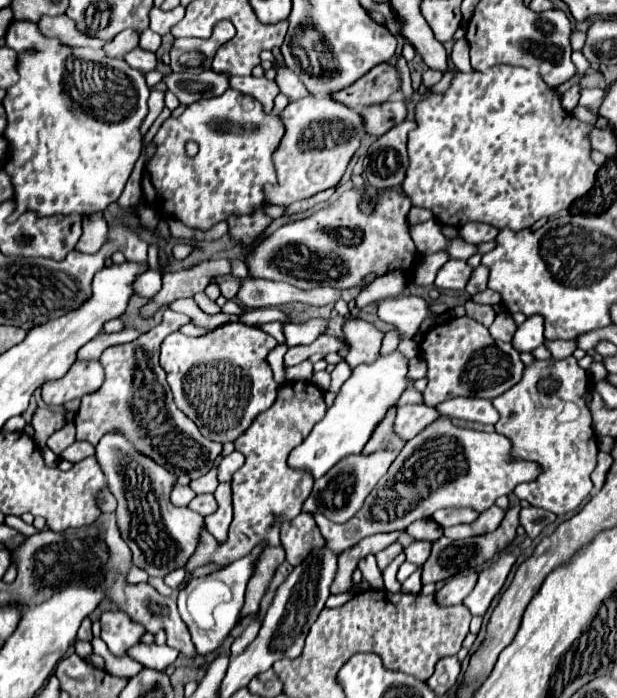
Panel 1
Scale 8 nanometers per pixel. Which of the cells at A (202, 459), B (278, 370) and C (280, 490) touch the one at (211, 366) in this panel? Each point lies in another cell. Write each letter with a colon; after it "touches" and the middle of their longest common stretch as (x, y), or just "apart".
A: touches (173, 395)
B: touches (271, 368)
C: touches (258, 414)

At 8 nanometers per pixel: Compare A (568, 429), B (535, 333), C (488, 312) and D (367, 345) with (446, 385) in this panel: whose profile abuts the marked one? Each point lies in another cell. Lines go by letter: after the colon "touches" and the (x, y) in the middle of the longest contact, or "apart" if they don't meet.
A: touches (512, 386)
B: touches (515, 348)
C: touches (477, 320)
D: apart

